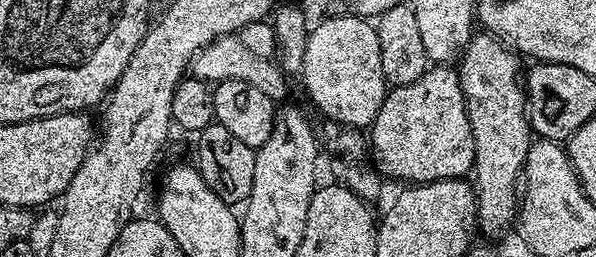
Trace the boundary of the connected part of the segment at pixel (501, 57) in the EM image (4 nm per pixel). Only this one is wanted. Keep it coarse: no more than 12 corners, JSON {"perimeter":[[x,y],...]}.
{"perimeter":[[474,32],[459,61],[477,223],[519,217],[531,144],[522,58]]}

